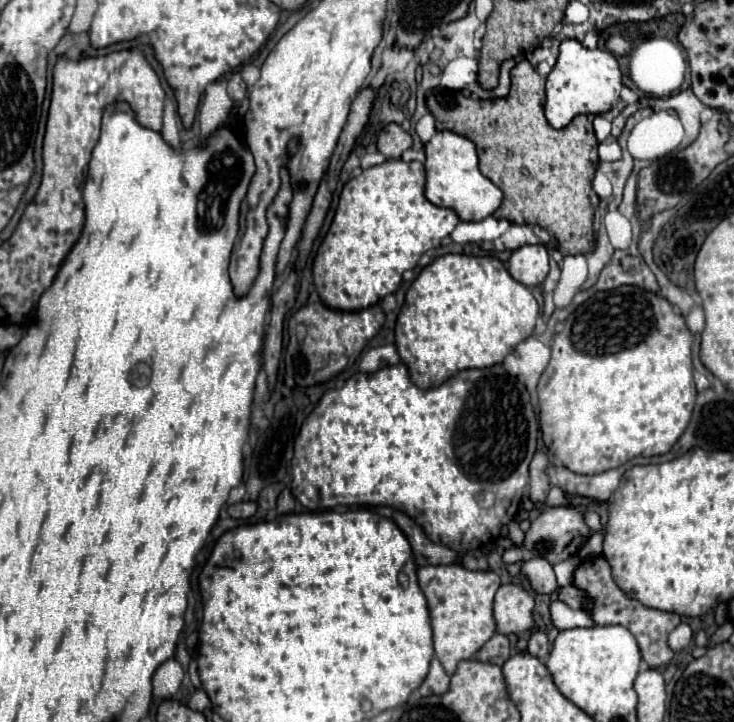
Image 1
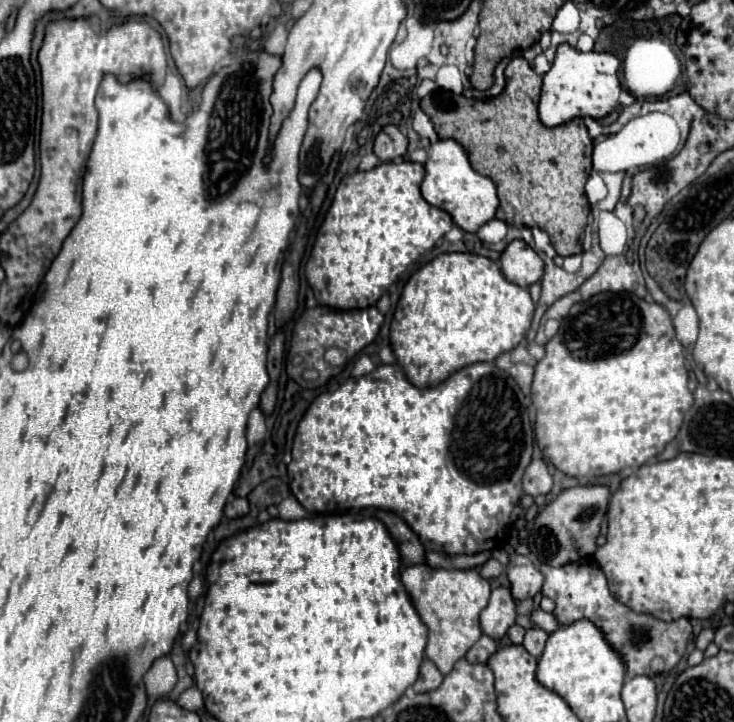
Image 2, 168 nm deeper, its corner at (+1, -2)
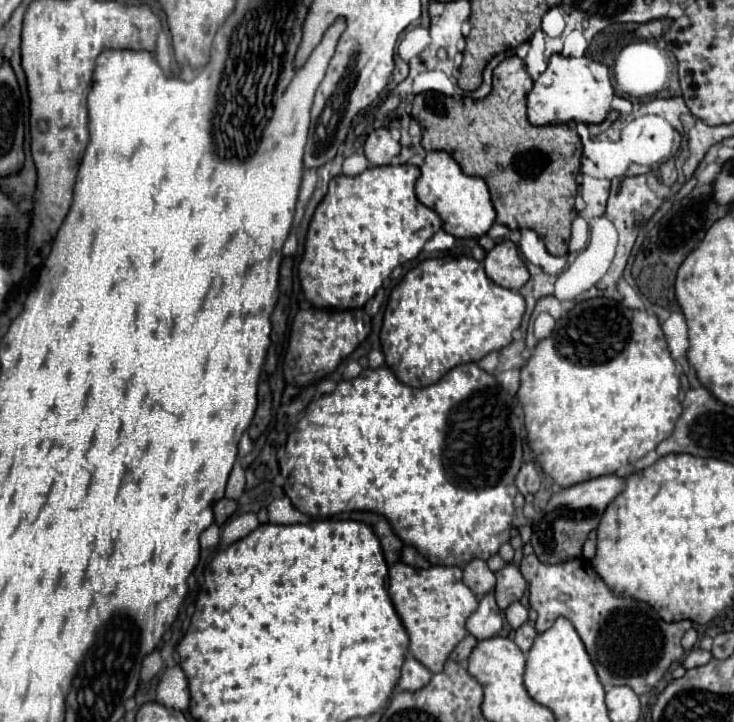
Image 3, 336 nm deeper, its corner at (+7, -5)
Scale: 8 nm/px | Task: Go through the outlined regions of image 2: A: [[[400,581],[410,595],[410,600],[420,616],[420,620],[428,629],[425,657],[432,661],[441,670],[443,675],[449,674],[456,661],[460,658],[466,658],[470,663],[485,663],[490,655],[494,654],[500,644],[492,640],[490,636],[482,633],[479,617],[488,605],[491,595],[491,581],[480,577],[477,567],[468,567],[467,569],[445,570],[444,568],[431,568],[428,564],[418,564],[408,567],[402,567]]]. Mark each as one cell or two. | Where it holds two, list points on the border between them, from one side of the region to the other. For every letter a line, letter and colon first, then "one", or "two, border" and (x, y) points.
A: two, border (482, 633), (465, 652), (465, 657)

